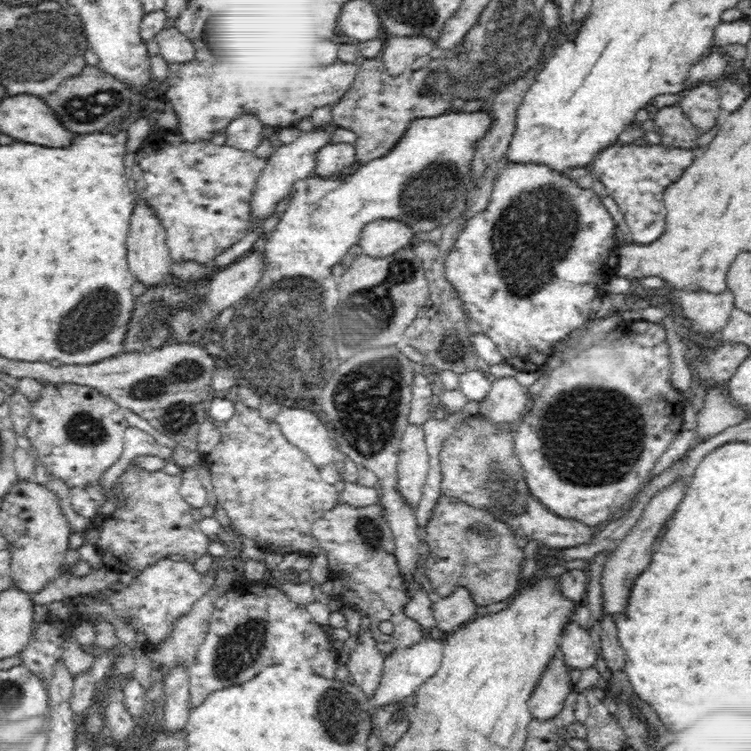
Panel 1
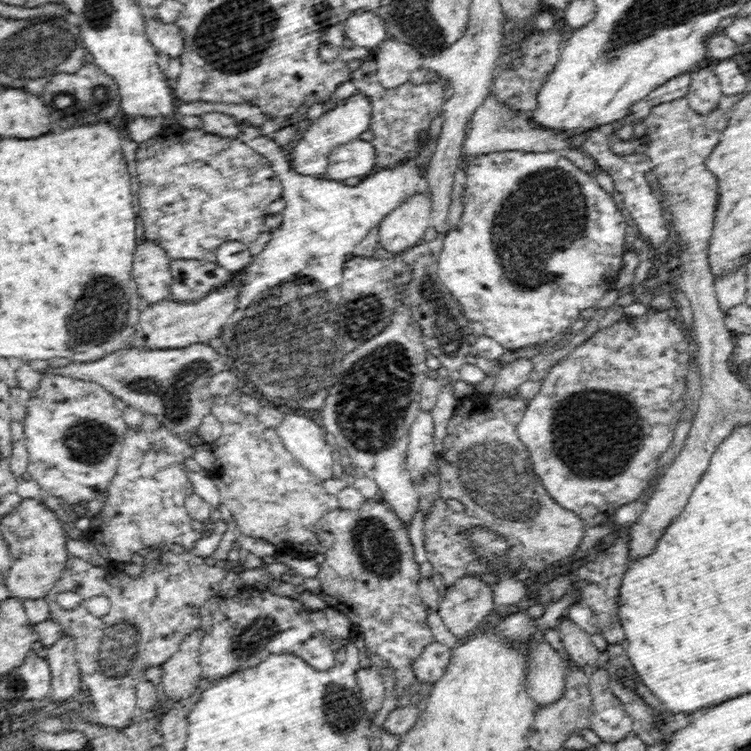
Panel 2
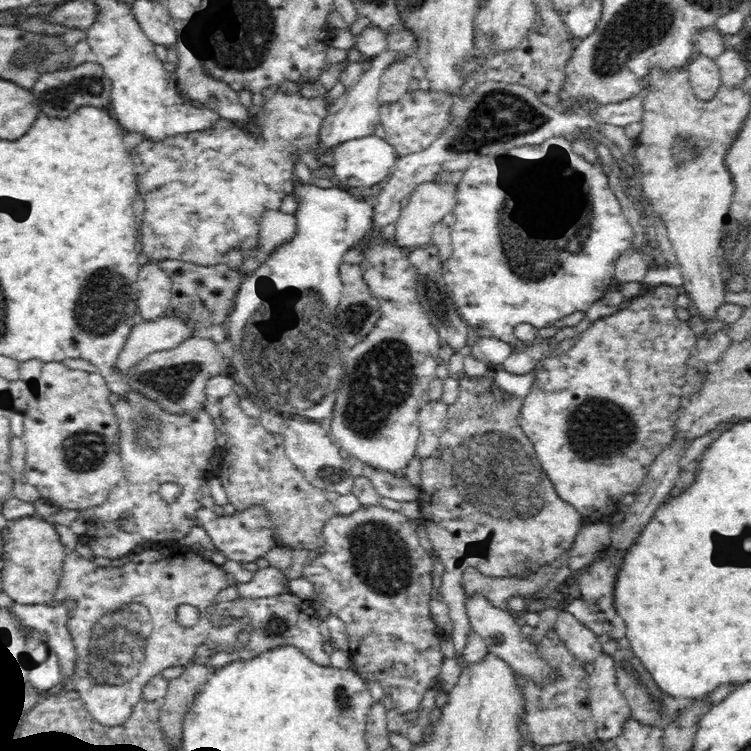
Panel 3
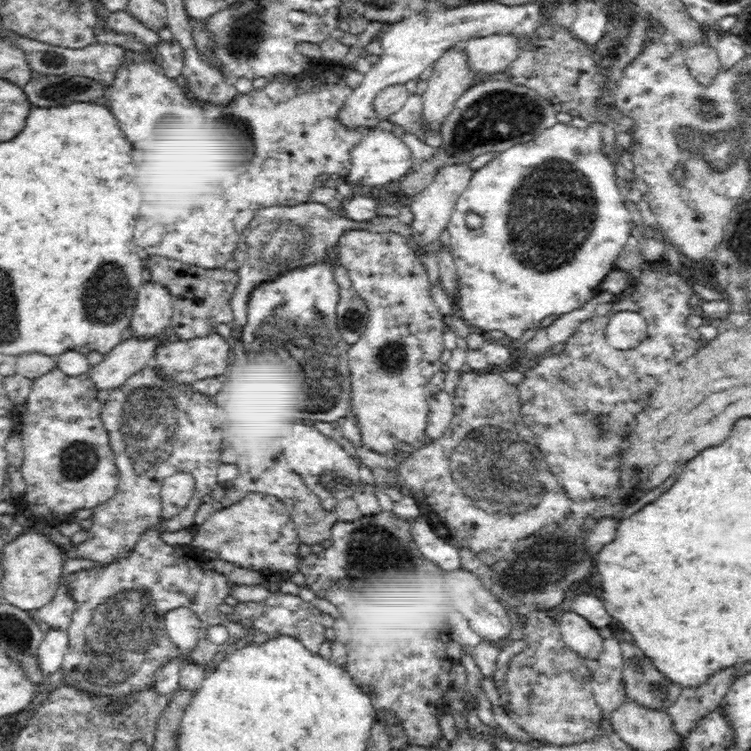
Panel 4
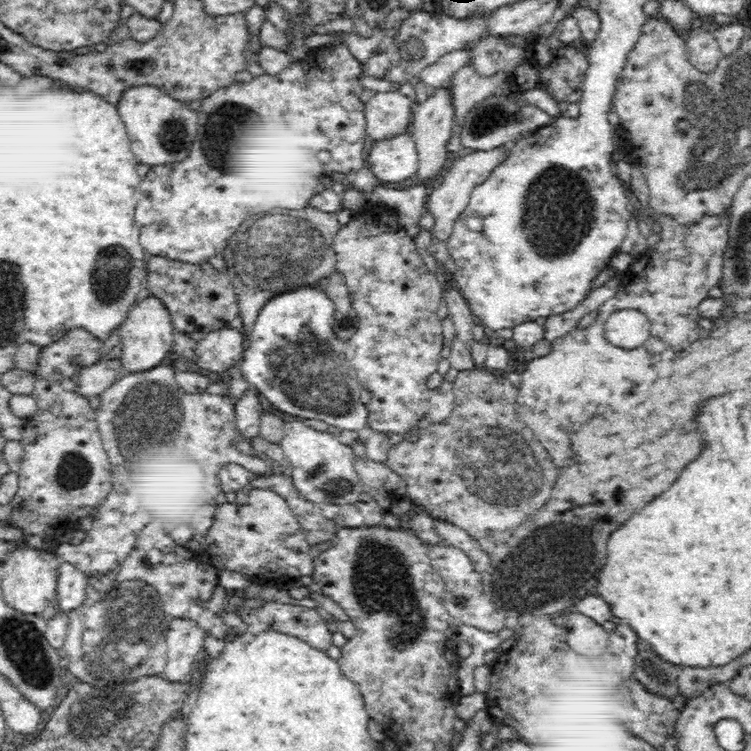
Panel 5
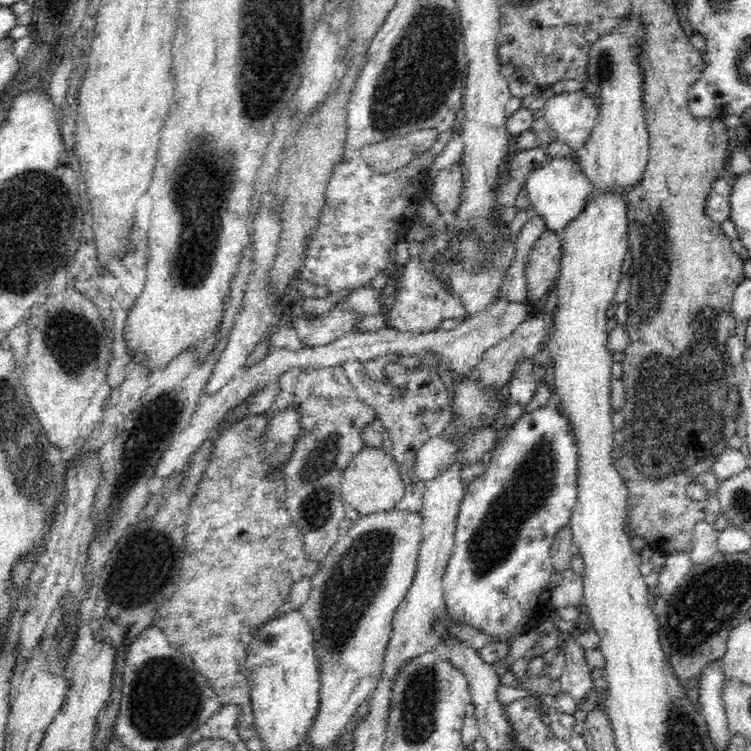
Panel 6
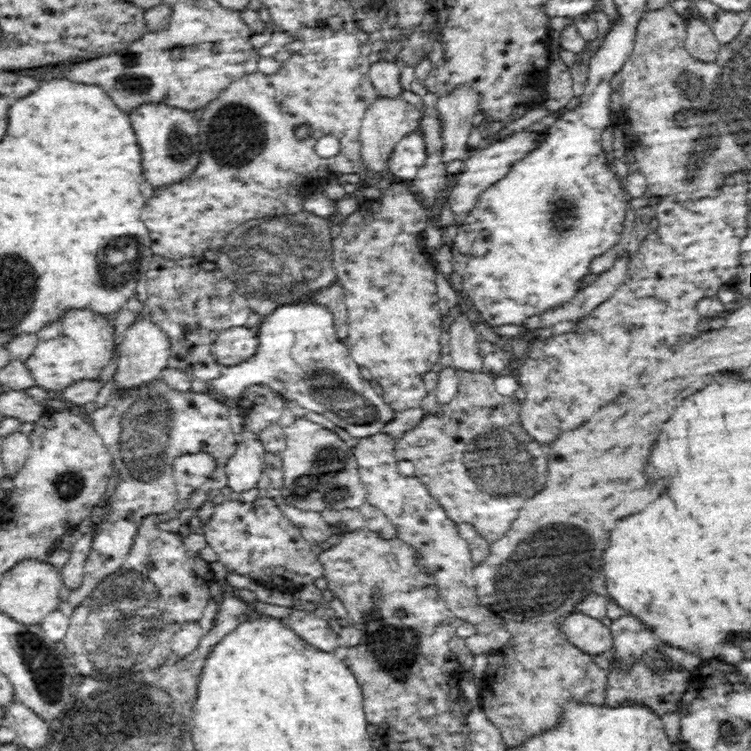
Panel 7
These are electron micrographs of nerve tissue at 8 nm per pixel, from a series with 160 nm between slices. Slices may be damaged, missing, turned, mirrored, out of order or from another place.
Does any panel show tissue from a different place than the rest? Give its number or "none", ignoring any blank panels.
6

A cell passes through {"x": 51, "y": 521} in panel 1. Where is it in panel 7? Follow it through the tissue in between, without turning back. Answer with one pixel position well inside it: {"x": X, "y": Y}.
{"x": 30, "y": 592}

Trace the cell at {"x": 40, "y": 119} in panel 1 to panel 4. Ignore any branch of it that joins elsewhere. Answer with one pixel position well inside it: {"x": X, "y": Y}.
{"x": 7, "y": 121}

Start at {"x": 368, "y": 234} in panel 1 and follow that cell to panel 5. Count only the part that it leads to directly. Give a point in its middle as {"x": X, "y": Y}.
{"x": 447, "y": 203}

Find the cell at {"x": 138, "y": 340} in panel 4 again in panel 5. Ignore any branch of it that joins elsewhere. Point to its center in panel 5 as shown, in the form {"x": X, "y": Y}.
{"x": 102, "y": 376}

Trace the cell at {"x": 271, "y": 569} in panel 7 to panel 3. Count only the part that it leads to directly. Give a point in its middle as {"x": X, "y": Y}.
{"x": 246, "y": 536}

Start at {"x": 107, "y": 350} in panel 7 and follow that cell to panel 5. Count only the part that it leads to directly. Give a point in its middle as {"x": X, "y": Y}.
{"x": 79, "y": 348}

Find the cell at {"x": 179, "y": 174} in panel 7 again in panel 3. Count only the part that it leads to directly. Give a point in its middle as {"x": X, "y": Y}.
{"x": 146, "y": 99}

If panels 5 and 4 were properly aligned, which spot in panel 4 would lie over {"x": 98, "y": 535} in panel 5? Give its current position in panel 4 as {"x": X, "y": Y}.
{"x": 98, "y": 535}

